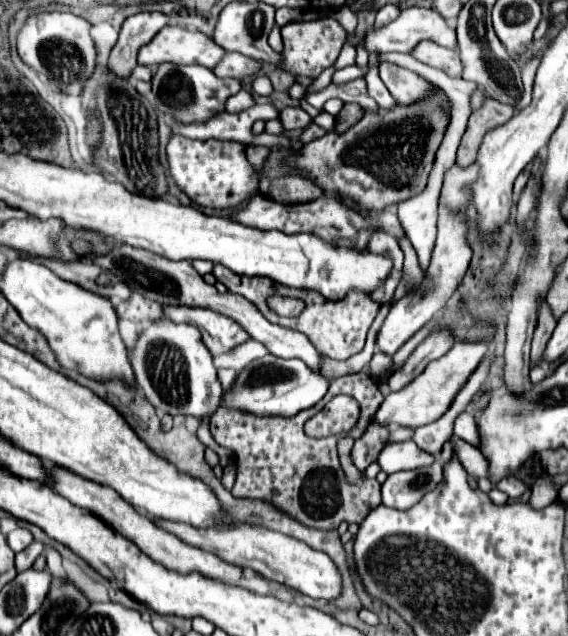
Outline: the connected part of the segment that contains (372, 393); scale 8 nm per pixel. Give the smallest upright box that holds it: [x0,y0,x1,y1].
[317,372,383,438]

